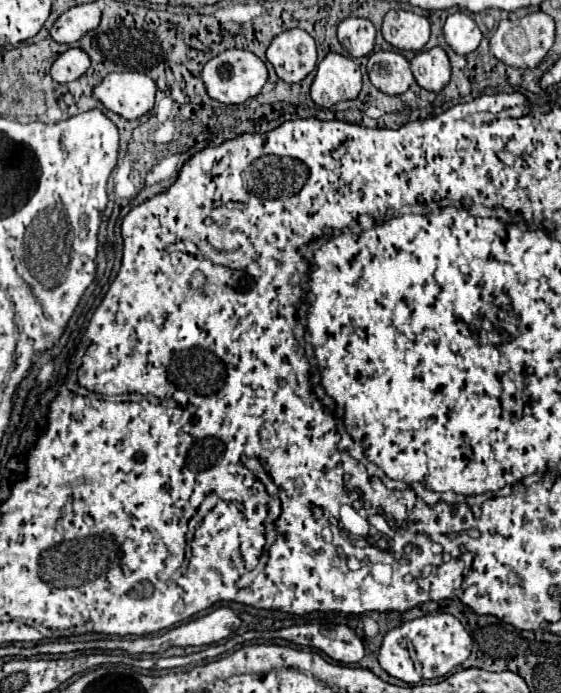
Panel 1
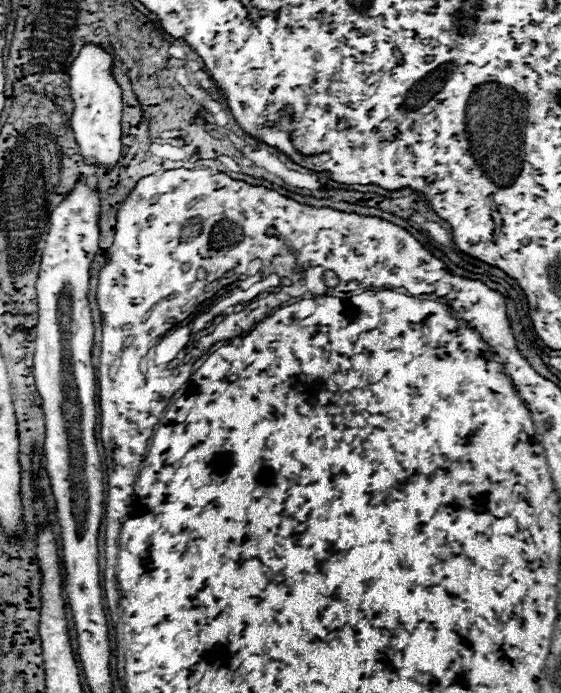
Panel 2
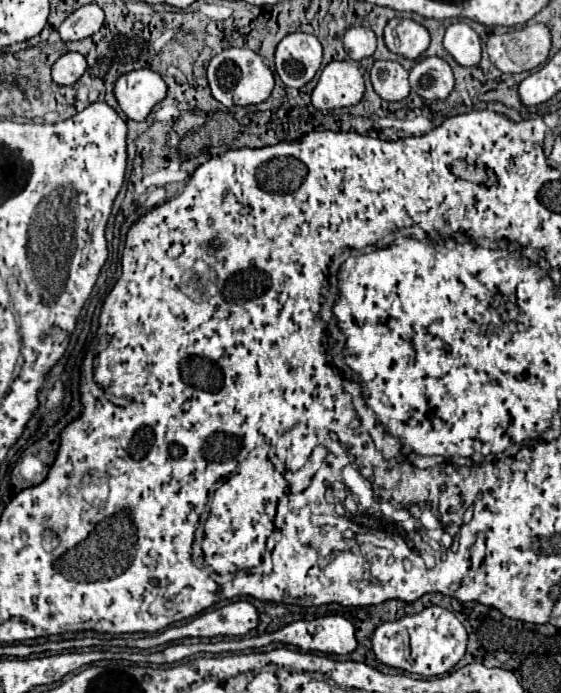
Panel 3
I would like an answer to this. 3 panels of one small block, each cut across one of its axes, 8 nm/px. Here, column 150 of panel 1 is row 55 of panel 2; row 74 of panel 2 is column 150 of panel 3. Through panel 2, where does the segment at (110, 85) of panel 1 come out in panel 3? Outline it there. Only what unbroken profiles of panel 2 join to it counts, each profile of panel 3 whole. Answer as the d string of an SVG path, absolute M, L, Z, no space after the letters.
M142 68L120 76L114 88L114 96L130 120L142 122L152 108L166 98L168 86L154 70Z

